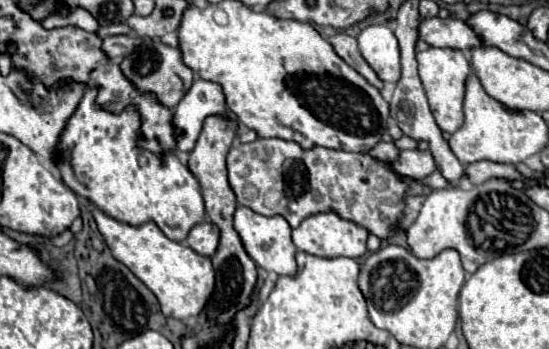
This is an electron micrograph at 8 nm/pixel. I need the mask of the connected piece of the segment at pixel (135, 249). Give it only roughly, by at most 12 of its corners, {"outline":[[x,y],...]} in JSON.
{"outline":[[95,206],[111,254],[157,296],[165,316],[201,314],[209,258],[153,222],[133,228]]}

